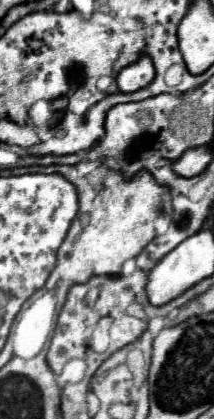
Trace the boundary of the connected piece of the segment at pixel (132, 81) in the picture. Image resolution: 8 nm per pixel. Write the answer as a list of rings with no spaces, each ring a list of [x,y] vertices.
[[[142,56],[136,64],[120,70],[120,74],[116,78],[116,84],[118,84],[120,92],[128,94],[128,92],[136,92],[136,90],[142,90],[142,88],[150,86],[152,80],[154,80],[154,66],[152,66],[150,58]]]

